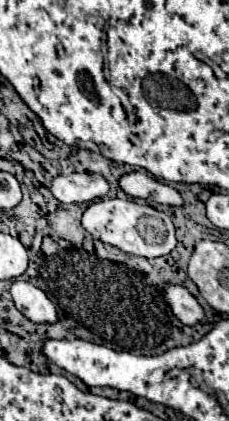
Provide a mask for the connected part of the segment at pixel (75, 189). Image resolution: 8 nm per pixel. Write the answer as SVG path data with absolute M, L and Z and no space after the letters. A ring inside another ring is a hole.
M72 173L72 175L58 175L50 191L60 203L90 203L100 199L108 193L108 183L102 175L94 173Z

